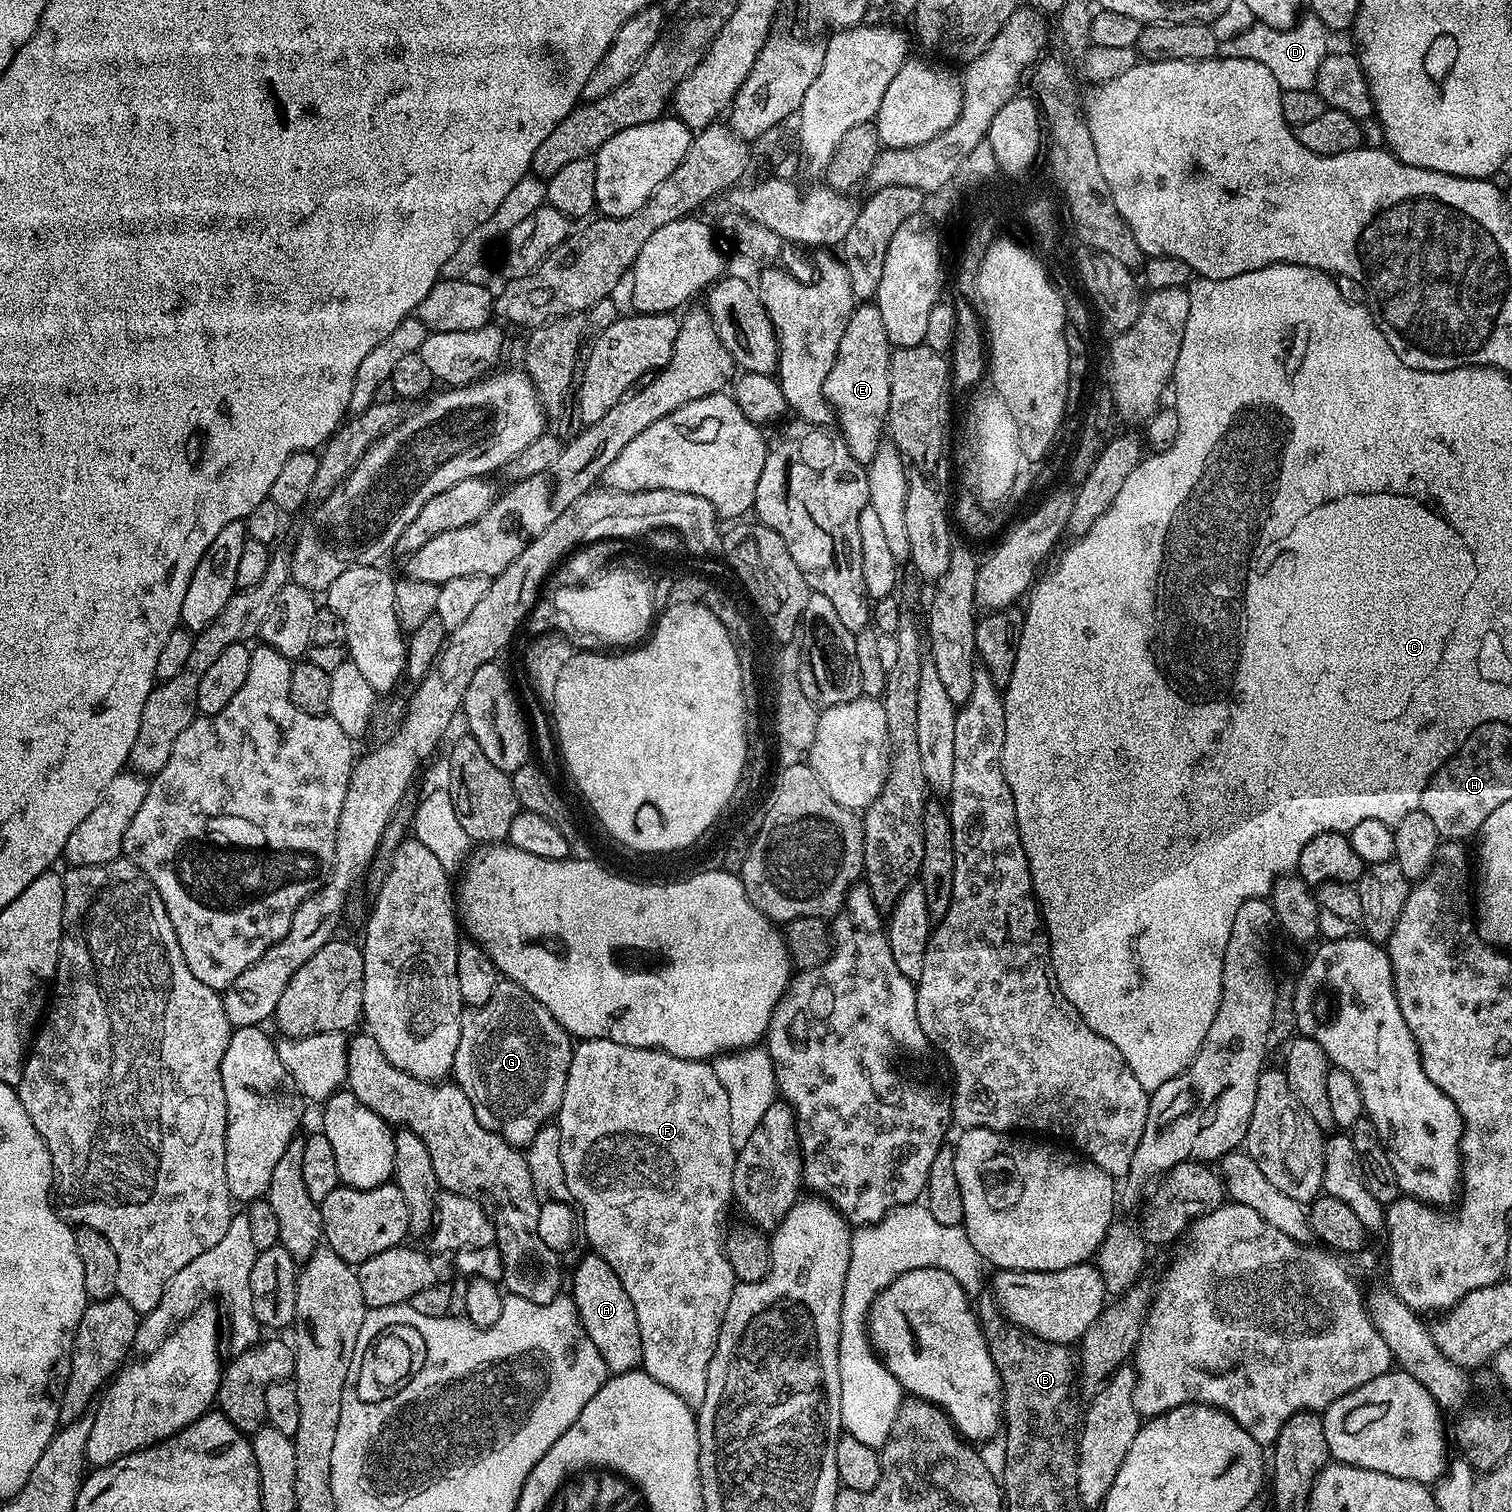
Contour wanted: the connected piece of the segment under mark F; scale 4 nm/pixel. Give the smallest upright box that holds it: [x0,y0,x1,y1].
[554,1040,738,1410]

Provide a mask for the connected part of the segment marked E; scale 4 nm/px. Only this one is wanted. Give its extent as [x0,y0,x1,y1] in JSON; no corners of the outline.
[824,303,893,466]

